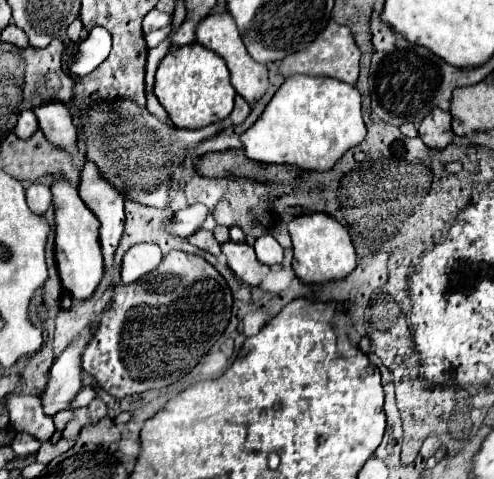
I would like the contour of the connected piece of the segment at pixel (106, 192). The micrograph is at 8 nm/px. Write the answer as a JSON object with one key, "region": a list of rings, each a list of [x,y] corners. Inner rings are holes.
{"region":[[[85,160],[85,166],[81,172],[79,194],[101,222],[103,258],[105,258],[105,264],[111,266],[113,252],[123,234],[125,198],[117,192],[117,188],[113,188],[113,184],[105,180],[105,176],[101,176],[101,172],[97,172],[95,164],[89,164],[89,160]]]}

